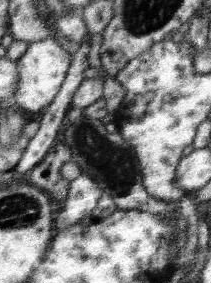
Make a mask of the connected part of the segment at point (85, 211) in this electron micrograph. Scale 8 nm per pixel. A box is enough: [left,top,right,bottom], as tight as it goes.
[56,173,104,232]

